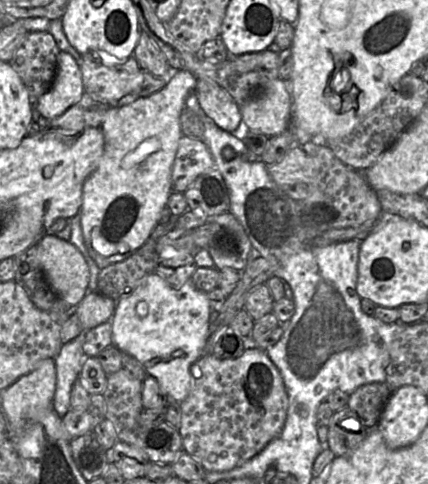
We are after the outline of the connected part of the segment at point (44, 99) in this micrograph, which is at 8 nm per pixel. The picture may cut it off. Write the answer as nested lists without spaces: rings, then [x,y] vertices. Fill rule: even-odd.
[[[60,51],[57,64],[57,74],[50,89],[34,105],[47,119],[62,115],[78,103],[85,93],[81,69],[76,60],[68,53]]]

